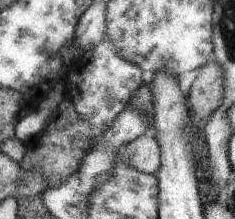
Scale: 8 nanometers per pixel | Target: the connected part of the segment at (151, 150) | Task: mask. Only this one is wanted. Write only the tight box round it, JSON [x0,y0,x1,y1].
[122,132,162,175]

